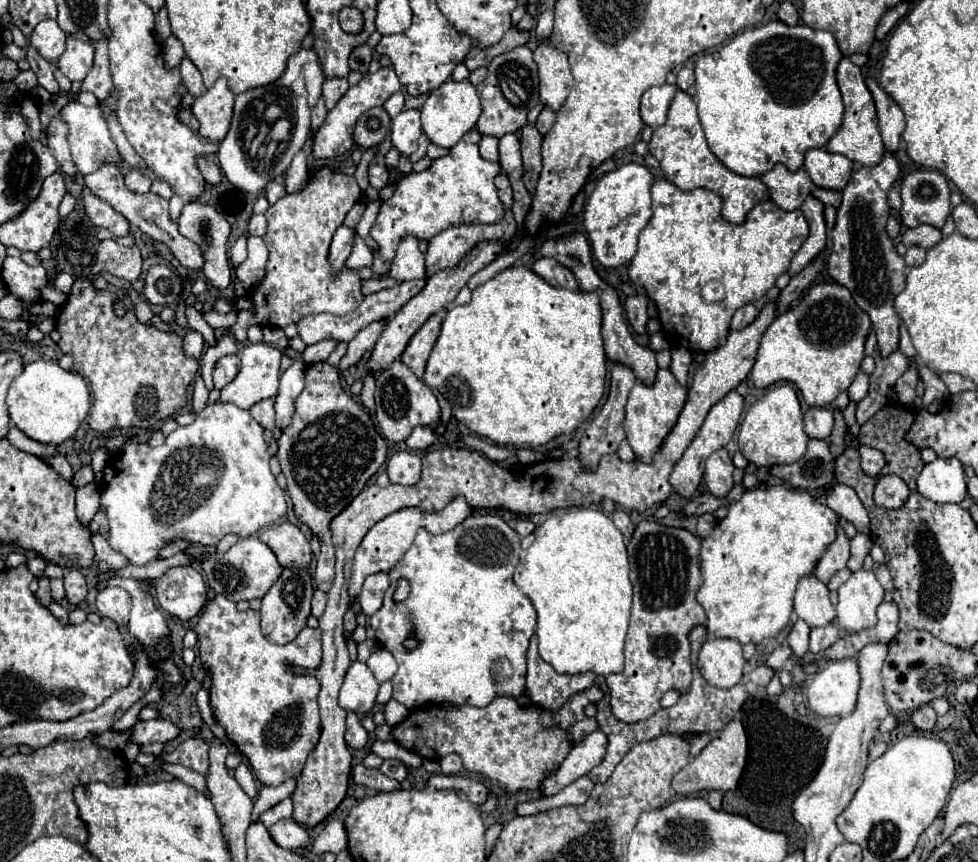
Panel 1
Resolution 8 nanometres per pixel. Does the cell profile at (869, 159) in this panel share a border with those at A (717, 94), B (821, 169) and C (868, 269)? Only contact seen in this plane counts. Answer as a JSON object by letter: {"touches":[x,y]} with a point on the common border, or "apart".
{"A":{"touches":[842,102]},"B":{"touches":[840,154]},"C":{"touches":[875,164]}}

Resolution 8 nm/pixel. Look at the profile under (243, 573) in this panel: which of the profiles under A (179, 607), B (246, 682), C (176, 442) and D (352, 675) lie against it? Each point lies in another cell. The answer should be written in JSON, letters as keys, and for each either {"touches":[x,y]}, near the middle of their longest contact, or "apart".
{"A":{"touches":[205,578]},"B":{"touches":[227,598]},"C":{"touches":[248,536]},"D":"apart"}

